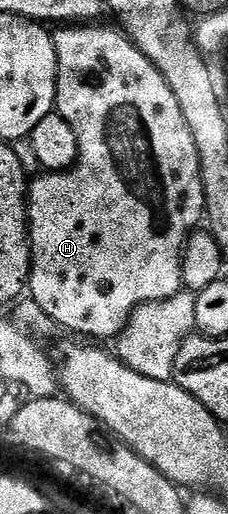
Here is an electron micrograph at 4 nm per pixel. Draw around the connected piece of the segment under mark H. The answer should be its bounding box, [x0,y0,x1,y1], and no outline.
[27,25,205,341]

